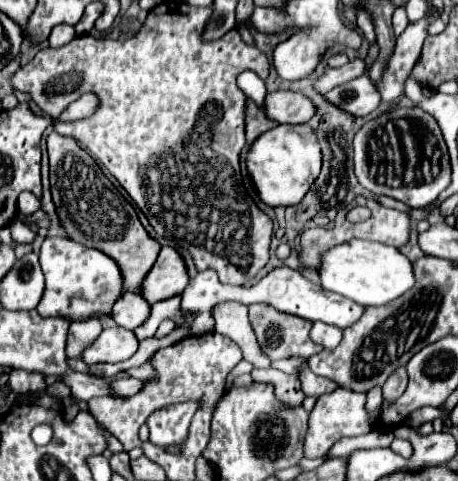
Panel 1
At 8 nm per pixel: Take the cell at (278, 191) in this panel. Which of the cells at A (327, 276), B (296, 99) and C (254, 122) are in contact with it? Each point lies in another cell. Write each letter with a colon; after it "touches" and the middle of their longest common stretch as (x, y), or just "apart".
A: apart
B: touches (292, 124)
C: touches (264, 132)

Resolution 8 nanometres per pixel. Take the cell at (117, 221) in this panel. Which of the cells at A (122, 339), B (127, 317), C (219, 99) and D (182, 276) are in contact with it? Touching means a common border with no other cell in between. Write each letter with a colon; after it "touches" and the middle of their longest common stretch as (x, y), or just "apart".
A: apart
B: touches (133, 291)
C: touches (81, 147)
D: touches (156, 260)

